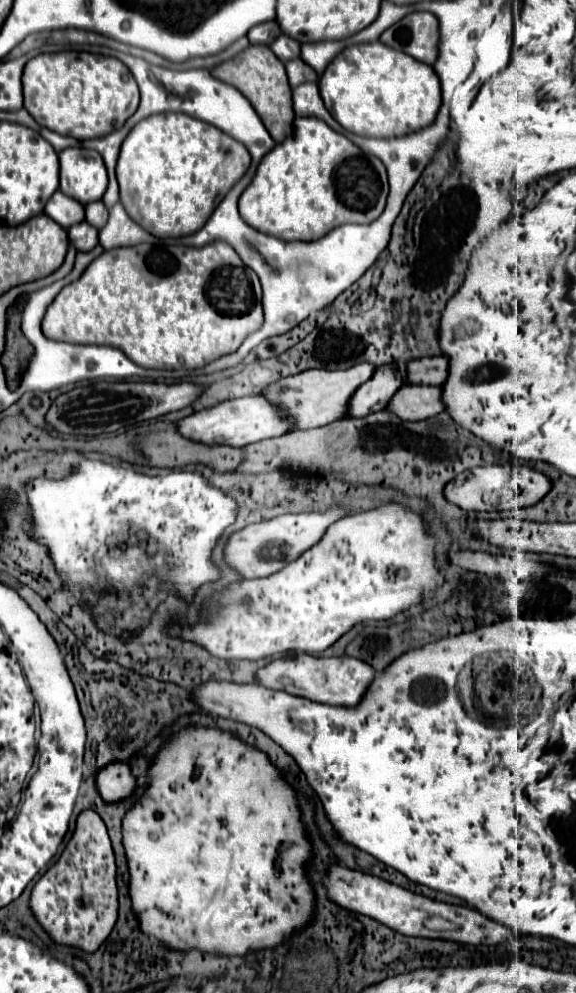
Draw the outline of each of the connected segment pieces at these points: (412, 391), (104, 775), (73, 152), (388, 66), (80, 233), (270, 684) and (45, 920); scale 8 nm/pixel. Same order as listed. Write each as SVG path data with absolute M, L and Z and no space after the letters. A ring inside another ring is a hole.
M401 385L391 397L387 411L391 411L401 421L423 421L445 409L439 395L441 387L429 385Z
M115 761L95 773L95 785L97 785L97 791L103 797L103 801L113 803L113 801L125 799L133 793L135 777L131 775L131 771L125 763Z
M69 147L59 153L61 193L77 199L81 205L99 201L107 189L107 171L97 151Z
M381 41L373 43L361 43L351 45L343 49L325 69L325 73L319 79L319 93L327 107L327 111L333 115L333 119L347 131L363 135L363 137L401 137L415 131L421 131L429 127L437 111L441 107L441 85L431 65L425 65L407 53L399 53L395 49L389 49L387 45L381 45Z
M87 221L77 223L71 229L67 229L67 235L69 235L69 241L75 245L77 251L91 251L99 243L97 241L99 231L93 225L89 225Z
M307 653L273 659L271 663L267 663L265 667L261 667L255 673L257 683L267 689L279 689L279 691L285 691L291 695L307 697L317 703L345 705L345 707L353 707L361 701L365 689L373 681L373 677L375 677L373 667L365 665L365 661L361 661L361 659L353 659L353 657L345 657L345 655L325 659L325 657L313 657Z
M91 809L81 811L73 837L59 861L35 883L29 909L55 943L93 953L109 937L117 921L115 871L115 857L103 819Z

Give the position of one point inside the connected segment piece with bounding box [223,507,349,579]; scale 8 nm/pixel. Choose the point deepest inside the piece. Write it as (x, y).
(258, 550)

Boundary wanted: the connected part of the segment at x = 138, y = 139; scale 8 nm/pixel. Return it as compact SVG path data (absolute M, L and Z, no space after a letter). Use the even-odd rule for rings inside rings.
M161 113L139 121L127 135L117 161L117 181L121 203L129 217L155 237L185 237L205 225L215 207L223 201L229 189L249 169L251 155L243 143L235 141L221 129L193 119L185 113Z

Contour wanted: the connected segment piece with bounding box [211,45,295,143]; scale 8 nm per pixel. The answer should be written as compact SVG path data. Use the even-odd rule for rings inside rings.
M251 45L243 53L239 53L237 57L217 65L211 73L213 73L213 77L239 89L249 99L249 103L253 105L253 109L261 117L263 125L267 127L267 131L275 139L275 143L283 143L287 139L287 135L291 133L293 117L295 117L293 103L291 103L291 87L289 87L283 63L275 57L275 53L269 47Z

